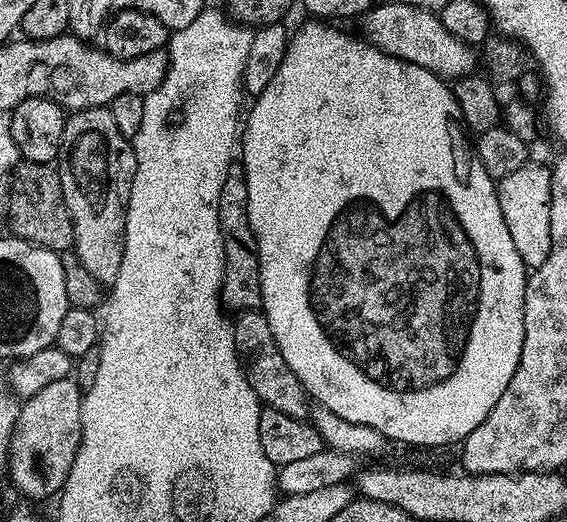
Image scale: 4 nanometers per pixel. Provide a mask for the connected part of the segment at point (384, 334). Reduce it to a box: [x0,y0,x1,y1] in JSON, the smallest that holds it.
[241,18,529,448]

